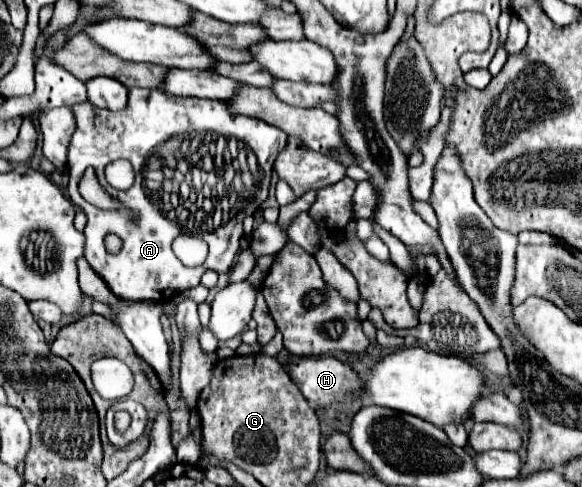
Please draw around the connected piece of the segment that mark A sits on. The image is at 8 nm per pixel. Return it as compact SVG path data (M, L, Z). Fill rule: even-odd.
M131 88L127 110L119 114L111 110L99 110L91 102L75 104L71 106L71 110L73 110L77 128L69 142L69 158L67 158L69 188L67 190L69 190L71 202L83 208L83 212L87 214L85 258L93 266L93 270L107 282L113 294L123 300L167 302L175 292L197 286L205 270L227 274L233 268L235 256L239 252L239 240L243 236L243 218L251 216L267 198L273 162L281 152L281 130L255 118L233 116L227 112L225 102L219 102L219 100L171 98L161 90L151 90L151 88ZM189 134L219 134L221 138L235 138L237 142L243 142L243 146L247 146L255 154L259 162L259 170L263 172L263 178L259 180L259 190L255 190L255 198L245 198L241 202L239 212L235 212L221 228L209 230L209 228L201 228L201 224L197 226L195 210L189 208L189 196L181 196L179 188L181 188L183 176L177 174L175 152L179 152L183 142L169 142L169 140L175 140L175 138L185 140ZM119 158L129 160L135 172L135 182L129 190L117 190L109 186L103 174L105 166ZM89 166L95 170L103 188L111 196L119 198L131 210L125 210L121 214L105 212L81 198L77 184ZM127 212L135 212L139 216L139 222L131 224ZM197 230L203 230L203 232L197 232ZM109 232L117 234L123 240L123 248L117 256L111 256L105 250L103 238ZM181 232L199 236L207 242L209 256L205 264L187 268L183 262L175 258L171 244Z

